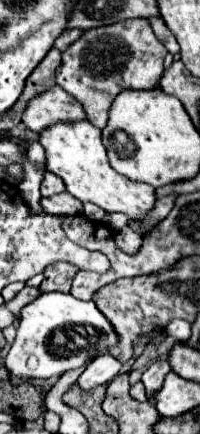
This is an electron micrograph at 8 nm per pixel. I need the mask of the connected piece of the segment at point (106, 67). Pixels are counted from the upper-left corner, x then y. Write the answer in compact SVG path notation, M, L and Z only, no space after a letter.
M142 18L84 30L78 42L70 44L62 54L62 64L56 70L56 84L72 94L86 112L86 118L96 126L104 128L108 120L108 108L118 92L126 88L152 90L164 72L164 44L156 38L150 24Z

